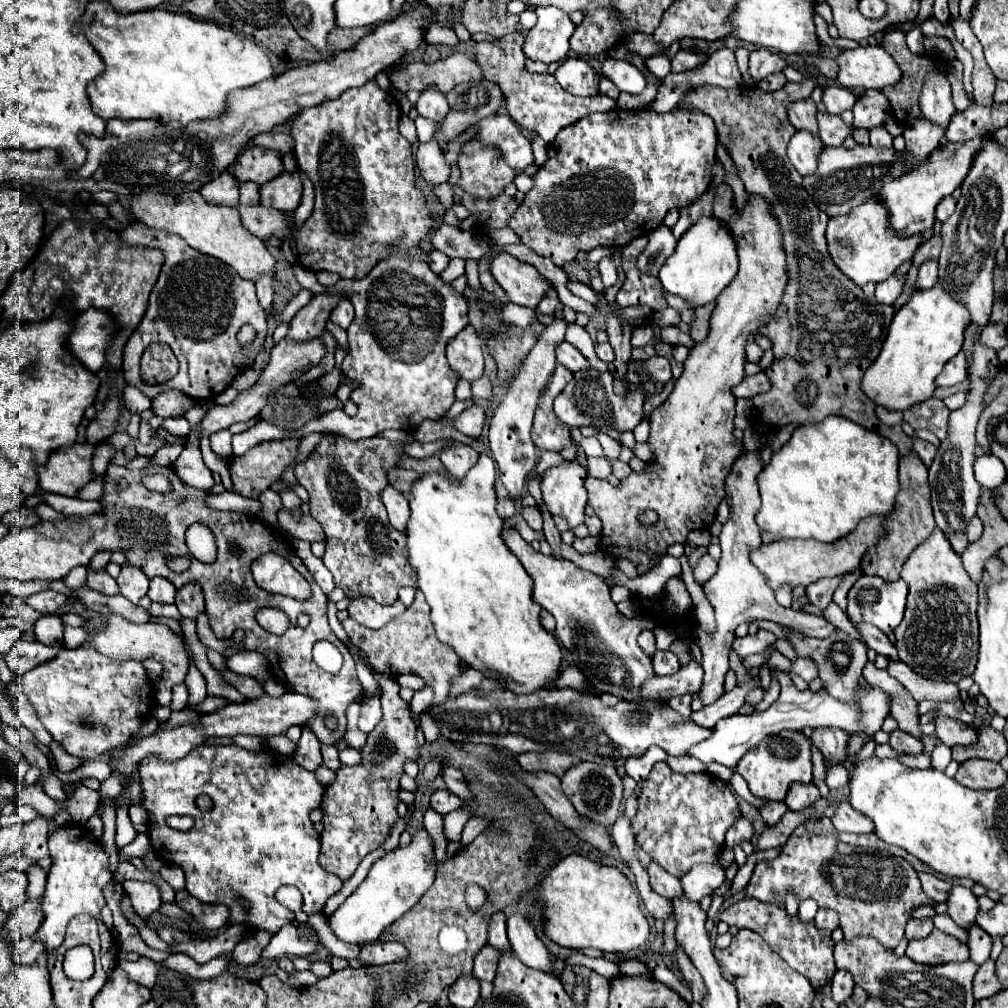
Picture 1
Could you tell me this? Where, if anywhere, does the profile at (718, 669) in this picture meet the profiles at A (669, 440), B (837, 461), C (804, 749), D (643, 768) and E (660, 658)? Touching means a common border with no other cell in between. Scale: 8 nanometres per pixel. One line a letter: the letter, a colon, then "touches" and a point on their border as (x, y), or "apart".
A: touches (728, 474)
B: touches (760, 499)
C: apart
D: apart
E: apart

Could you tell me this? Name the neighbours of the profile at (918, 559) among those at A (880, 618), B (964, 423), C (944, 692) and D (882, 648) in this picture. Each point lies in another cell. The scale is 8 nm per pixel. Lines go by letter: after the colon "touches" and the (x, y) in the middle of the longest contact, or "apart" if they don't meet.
A: touches (905, 601)
B: touches (948, 540)
C: touches (925, 676)
D: touches (897, 651)

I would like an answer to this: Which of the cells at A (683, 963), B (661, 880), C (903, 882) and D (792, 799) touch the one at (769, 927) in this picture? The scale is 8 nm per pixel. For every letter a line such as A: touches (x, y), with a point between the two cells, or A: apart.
A: apart
B: apart
C: touches (762, 901)
D: apart

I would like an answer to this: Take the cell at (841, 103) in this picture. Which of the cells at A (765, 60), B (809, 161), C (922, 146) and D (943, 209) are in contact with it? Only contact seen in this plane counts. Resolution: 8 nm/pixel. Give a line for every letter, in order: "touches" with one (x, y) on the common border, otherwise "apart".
A: apart
B: apart
C: apart
D: apart

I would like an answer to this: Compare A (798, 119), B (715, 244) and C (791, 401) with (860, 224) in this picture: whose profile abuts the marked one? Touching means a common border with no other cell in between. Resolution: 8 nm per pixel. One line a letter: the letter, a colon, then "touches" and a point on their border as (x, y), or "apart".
A: apart
B: apart
C: touches (834, 261)

